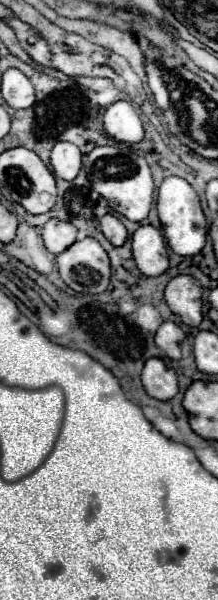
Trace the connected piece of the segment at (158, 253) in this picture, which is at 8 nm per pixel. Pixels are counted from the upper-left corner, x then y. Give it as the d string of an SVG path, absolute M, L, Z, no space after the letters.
M141 225L133 233L133 257L139 271L147 277L159 277L169 267L169 251L163 235L151 225Z

